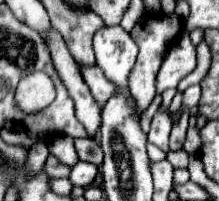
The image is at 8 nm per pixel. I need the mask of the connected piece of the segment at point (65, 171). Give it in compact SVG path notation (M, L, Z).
M50 155L50 157L48 157L48 161L46 161L44 171L48 173L48 177L58 179L58 177L68 177L68 175L70 175L70 171L72 171L72 167L68 167L68 165L60 163L54 155Z

